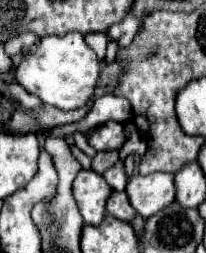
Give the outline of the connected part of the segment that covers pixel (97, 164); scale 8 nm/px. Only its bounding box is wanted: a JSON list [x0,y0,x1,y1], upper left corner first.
[92,152,118,174]

